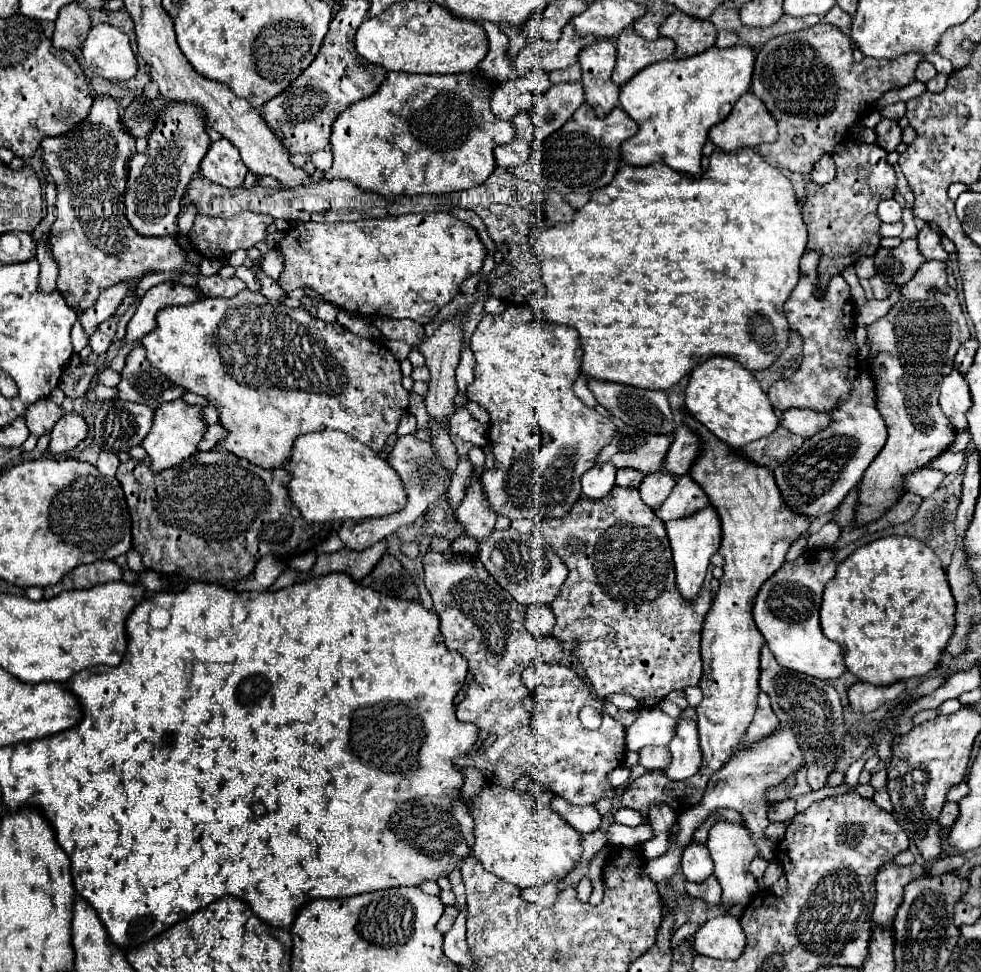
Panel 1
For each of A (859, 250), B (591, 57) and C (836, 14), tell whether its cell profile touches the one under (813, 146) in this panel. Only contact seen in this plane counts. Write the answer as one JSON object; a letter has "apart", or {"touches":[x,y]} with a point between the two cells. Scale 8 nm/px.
{"A":{"touches":[839,143]},"B":"apart","C":{"touches":[835,25]}}

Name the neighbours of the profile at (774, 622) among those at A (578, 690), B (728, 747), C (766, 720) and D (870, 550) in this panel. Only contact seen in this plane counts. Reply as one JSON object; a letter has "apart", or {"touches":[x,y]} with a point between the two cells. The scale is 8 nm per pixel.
{"A":"apart","B":{"touches":[753,603]},"C":"apart","D":{"touches":[820,624]}}

